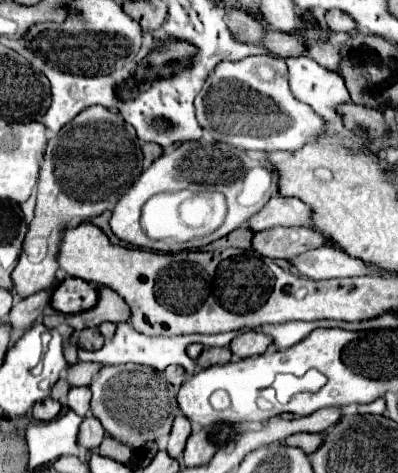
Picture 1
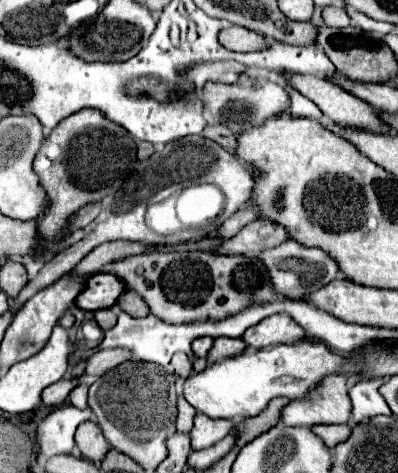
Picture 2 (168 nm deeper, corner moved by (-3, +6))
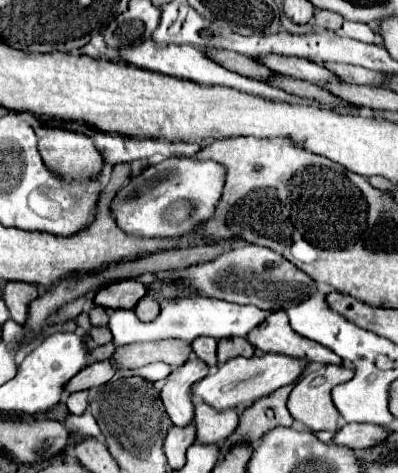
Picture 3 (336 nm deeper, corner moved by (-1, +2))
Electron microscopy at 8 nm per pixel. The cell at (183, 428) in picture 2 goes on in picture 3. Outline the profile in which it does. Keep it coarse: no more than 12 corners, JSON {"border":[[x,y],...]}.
{"border":[[209,366],[171,370],[159,396],[175,426],[193,422],[191,388]]}

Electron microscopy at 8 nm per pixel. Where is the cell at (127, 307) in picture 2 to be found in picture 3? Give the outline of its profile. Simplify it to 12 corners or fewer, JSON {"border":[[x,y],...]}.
{"border":[[145,296],[133,310],[139,320],[159,316],[159,302]]}

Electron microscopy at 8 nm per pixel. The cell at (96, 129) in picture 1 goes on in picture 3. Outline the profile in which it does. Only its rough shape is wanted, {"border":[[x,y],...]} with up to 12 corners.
{"border":[[47,128],[39,154],[53,172],[89,182],[103,168],[91,136]]}

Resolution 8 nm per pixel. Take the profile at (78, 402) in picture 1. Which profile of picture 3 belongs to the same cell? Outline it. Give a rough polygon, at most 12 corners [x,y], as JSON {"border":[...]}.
{"border":[[73,392],[65,404],[71,414],[83,414],[89,406],[87,392]]}

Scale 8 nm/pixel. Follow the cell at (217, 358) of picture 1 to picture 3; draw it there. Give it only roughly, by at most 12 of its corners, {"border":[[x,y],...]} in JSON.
{"border":[[223,338],[219,364],[237,356],[251,358],[255,348],[247,338]]}

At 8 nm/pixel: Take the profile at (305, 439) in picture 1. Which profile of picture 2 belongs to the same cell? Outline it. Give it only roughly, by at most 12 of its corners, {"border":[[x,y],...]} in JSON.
{"border":[[313,426],[311,428],[329,448],[347,440],[351,428]]}

